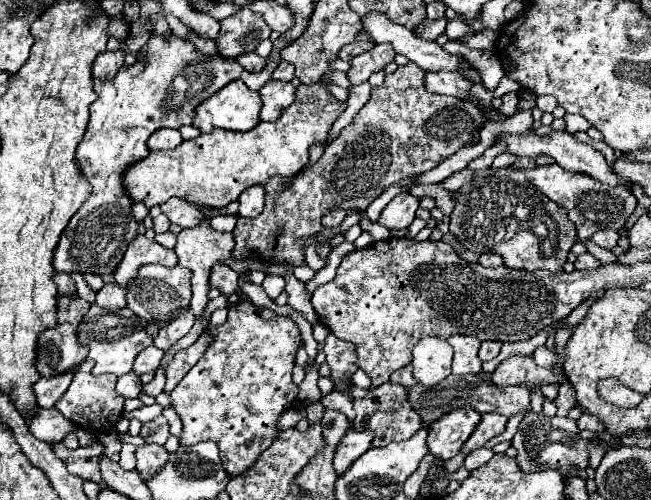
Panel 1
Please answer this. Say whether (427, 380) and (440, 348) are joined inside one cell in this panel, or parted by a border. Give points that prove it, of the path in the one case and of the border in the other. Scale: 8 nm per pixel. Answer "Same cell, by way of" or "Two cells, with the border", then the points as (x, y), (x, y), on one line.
Same cell, by way of (436, 364)

